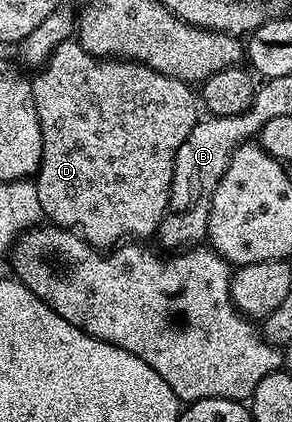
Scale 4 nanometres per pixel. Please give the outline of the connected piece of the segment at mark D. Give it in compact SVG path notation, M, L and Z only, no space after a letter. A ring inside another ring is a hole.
M68 41L57 45L57 49L51 54L50 59L43 64L42 67L38 68L37 74L31 79L31 92L33 93L33 101L35 102L35 108L37 109L37 117L39 118L39 124L41 125L41 145L43 146L43 152L41 153L41 165L39 166L37 174L34 176L33 182L37 189L37 197L41 201L41 209L43 210L44 216L56 227L66 227L68 231L74 231L75 234L81 236L86 243L90 243L91 246L100 249L111 249L116 245L122 244L127 240L143 241L146 235L154 236L159 230L159 226L162 223L163 216L169 211L167 202L171 199L171 183L176 182L176 168L174 165L175 151L179 150L181 143L188 137L190 130L193 129L197 122L197 115L195 115L195 103L197 107L197 95L195 95L188 84L181 82L179 79L169 77L165 73L157 73L157 69L149 69L144 63L133 63L129 59L99 59L96 55L91 55L81 46L77 41Z

